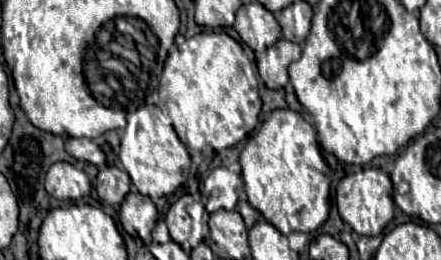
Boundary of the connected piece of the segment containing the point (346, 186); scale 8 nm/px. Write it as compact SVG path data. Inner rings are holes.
M368 168L368 170L362 170L362 172L342 178L336 186L336 208L338 208L340 218L346 224L350 224L356 234L360 234L360 236L382 234L394 216L390 176L378 168Z

